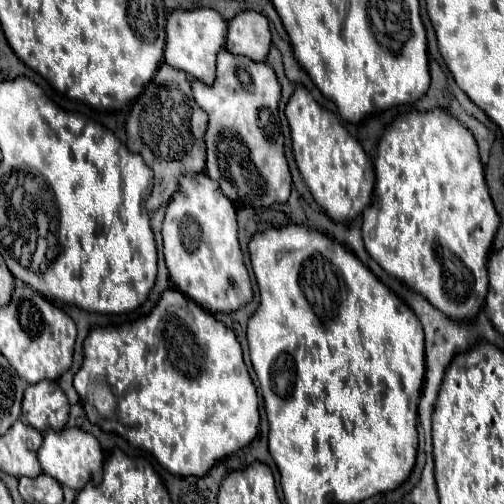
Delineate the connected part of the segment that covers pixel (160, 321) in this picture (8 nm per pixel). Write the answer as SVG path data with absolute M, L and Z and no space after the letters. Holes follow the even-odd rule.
M165 291L153 311L135 321L91 329L83 343L83 353L85 359L73 385L89 421L105 431L121 435L135 447L147 449L173 475L205 477L217 461L249 445L259 433L259 399L235 333L211 313L181 295L181 291ZM99 379L105 379L115 395L115 413L111 417L101 415L87 399L87 387Z

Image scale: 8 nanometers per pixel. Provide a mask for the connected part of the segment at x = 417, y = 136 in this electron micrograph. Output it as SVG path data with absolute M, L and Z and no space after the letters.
M431 109L425 113L411 111L411 113L405 113L403 117L399 117L395 123L391 123L385 129L377 151L379 151L377 159L375 159L377 183L375 183L375 193L373 193L373 205L363 211L363 243L365 243L367 253L389 275L403 281L409 289L421 293L425 299L429 299L429 303L433 303L433 307L437 307L449 319L453 319L453 321L475 319L475 315L481 311L481 307L485 303L485 295L487 295L487 257L489 257L489 249L491 249L493 237L497 233L497 227L499 227L499 215L495 211L495 205L493 205L489 191L487 191L487 185L485 185L483 165L479 159L479 151L477 151L477 143L473 139L473 133L467 127L463 127L459 121L453 121L453 117L447 115L447 111L443 111L443 109Z

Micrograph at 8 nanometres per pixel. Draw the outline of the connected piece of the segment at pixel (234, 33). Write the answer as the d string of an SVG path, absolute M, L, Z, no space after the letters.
M241 11L229 21L225 49L253 61L265 61L271 47L269 21L257 11Z

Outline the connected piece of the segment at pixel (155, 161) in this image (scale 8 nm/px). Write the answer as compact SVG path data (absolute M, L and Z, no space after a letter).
M161 63L159 71L149 81L143 95L133 103L127 117L127 147L131 153L139 153L155 173L155 187L147 201L149 213L173 199L181 175L201 173L205 169L207 115L197 107L191 93L183 91L191 91L189 77L183 71Z

